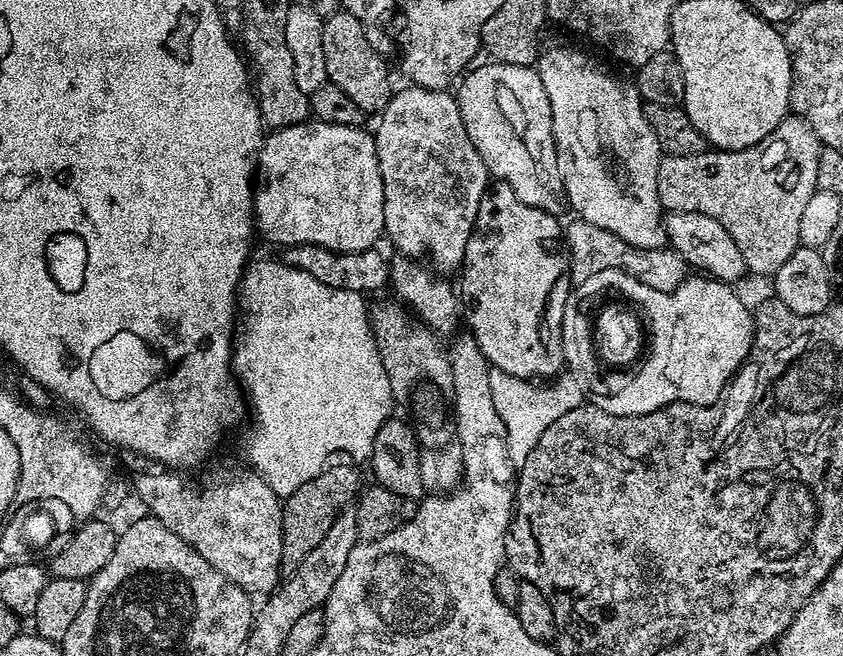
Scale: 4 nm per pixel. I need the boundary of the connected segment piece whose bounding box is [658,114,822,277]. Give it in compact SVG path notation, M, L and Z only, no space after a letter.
M789 114L775 130L762 138L762 142L746 150L705 150L689 156L665 155L658 166L658 198L661 209L706 214L706 218L722 222L730 238L734 238L738 250L742 250L748 272L771 277L782 266L782 262L786 262L786 258L790 258L790 254L801 247L798 229L806 210L806 202L810 202L812 195L818 191L816 183L821 147L819 138L807 122L801 116Z

